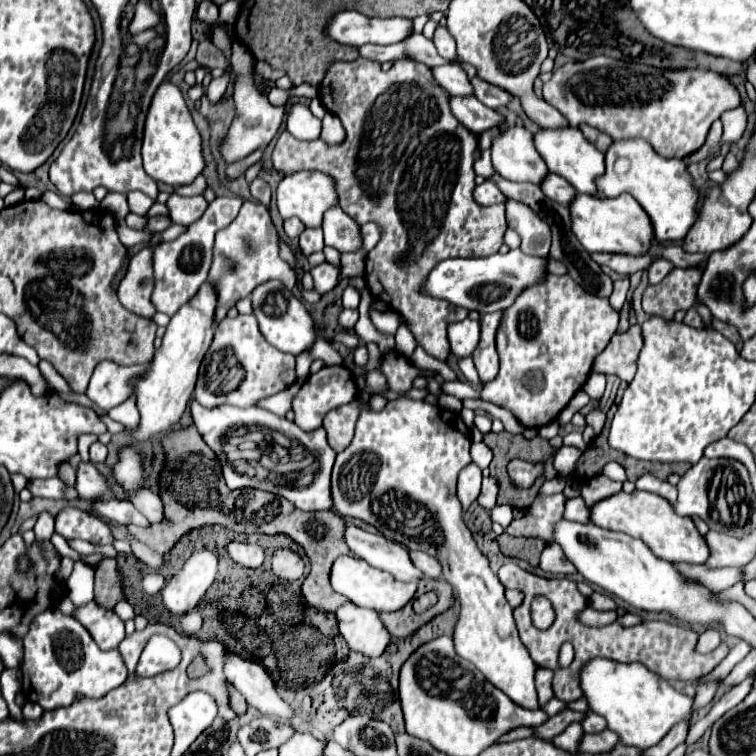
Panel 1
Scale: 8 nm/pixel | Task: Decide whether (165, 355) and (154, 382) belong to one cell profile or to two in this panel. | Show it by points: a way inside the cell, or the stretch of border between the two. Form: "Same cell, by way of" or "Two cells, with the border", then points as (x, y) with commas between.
Same cell, by way of (162, 369)

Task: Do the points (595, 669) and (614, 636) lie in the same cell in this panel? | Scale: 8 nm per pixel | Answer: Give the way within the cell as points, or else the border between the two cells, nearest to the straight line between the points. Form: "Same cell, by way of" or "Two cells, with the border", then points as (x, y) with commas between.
Two cells, with the border (582, 696), (581, 686), (579, 685), (579, 671), (591, 659), (606, 657), (618, 662), (640, 662), (640, 664), (644, 665)

